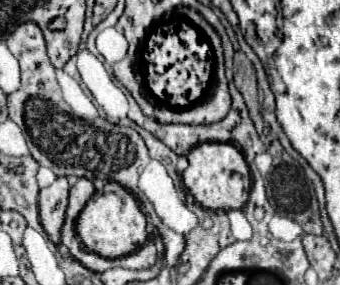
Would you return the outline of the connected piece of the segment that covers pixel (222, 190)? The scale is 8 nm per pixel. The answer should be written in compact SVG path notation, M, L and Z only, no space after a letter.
M207 142L195 146L187 154L189 166L183 172L183 182L193 198L207 210L237 210L247 202L251 178L243 154L233 144Z

